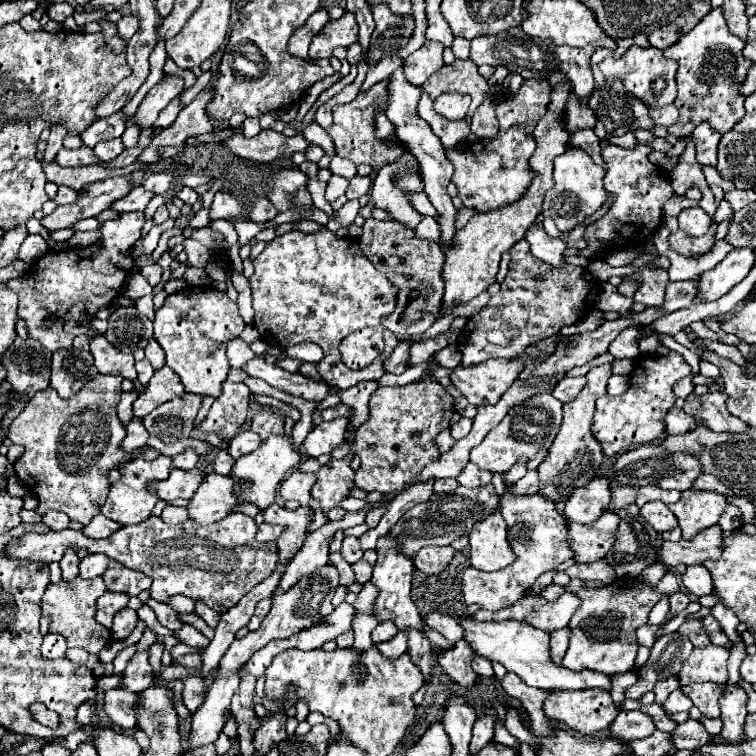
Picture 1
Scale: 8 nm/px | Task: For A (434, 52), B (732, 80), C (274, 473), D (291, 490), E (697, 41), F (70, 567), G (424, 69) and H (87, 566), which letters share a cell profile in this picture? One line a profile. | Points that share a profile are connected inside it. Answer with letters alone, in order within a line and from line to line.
A G
B E
C
D
F
H

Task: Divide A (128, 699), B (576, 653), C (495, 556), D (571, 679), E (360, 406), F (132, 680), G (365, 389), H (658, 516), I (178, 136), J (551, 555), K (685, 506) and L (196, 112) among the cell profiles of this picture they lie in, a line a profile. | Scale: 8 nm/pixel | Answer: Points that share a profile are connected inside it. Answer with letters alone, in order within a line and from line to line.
A
B
C
D
E G
F
H
I L
J
K

